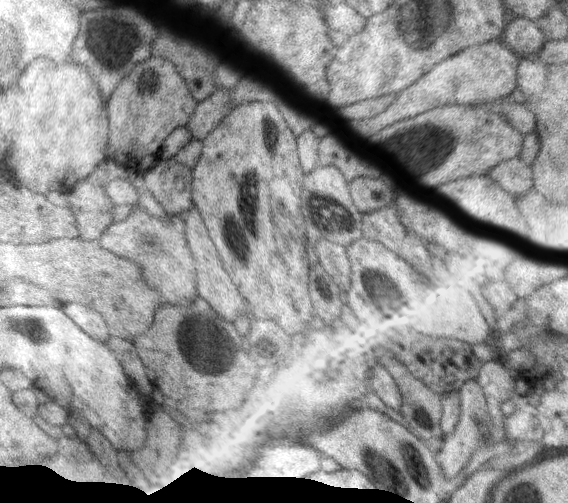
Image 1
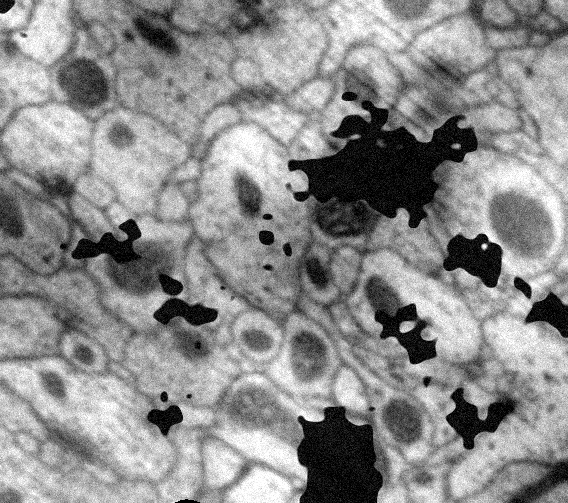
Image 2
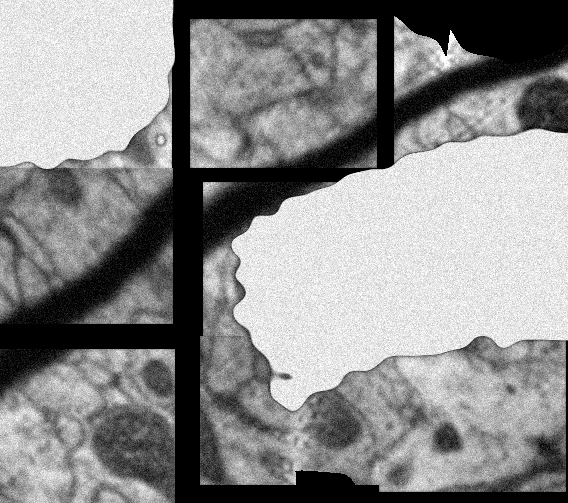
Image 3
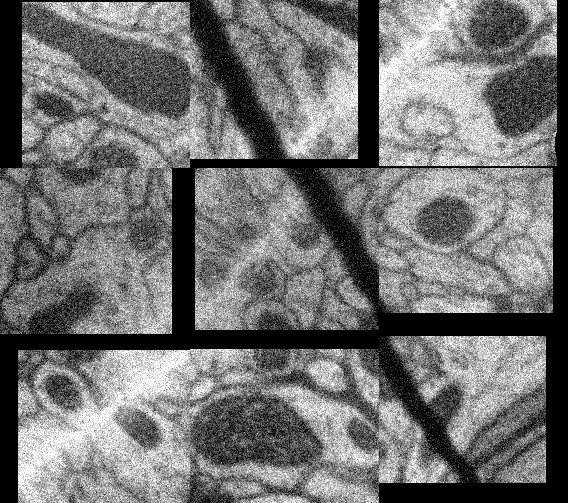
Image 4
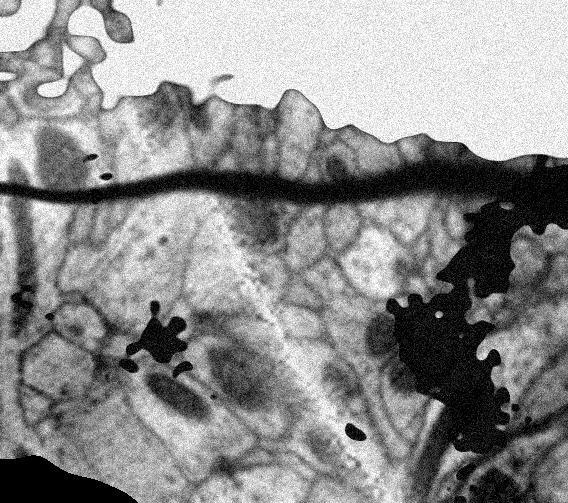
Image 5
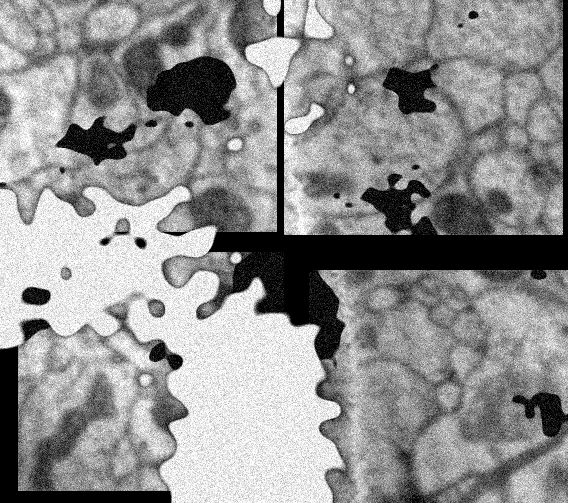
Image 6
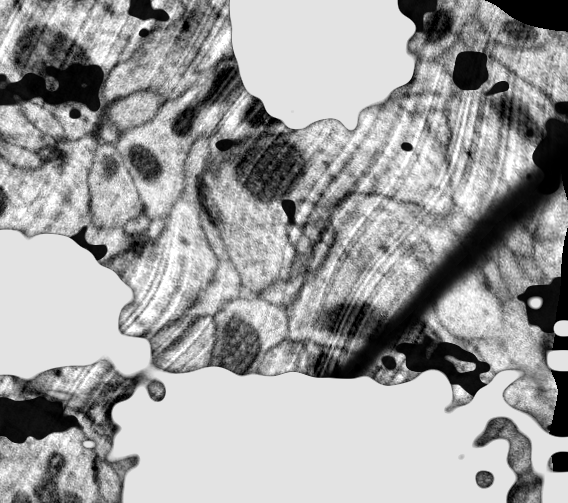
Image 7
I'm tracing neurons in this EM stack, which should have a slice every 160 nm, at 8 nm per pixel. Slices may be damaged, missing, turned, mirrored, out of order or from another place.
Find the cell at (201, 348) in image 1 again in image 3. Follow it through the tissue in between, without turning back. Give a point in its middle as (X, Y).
(62, 389)

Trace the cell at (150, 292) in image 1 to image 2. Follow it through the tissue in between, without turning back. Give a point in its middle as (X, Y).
(76, 294)

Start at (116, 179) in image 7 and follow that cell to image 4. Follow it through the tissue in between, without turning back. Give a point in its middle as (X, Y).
(84, 174)

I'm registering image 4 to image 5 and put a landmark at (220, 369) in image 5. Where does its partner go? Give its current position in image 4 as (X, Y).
(209, 425)

